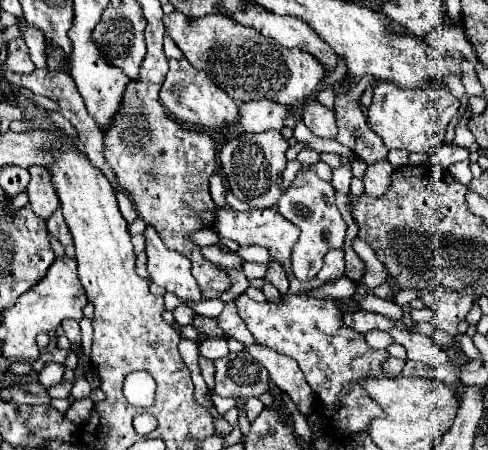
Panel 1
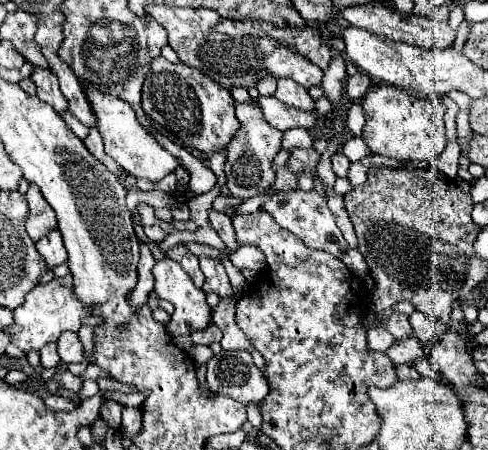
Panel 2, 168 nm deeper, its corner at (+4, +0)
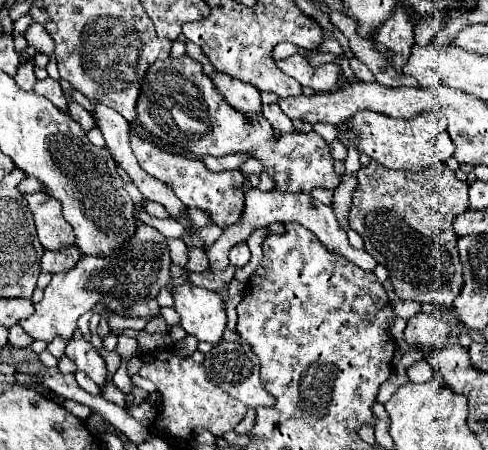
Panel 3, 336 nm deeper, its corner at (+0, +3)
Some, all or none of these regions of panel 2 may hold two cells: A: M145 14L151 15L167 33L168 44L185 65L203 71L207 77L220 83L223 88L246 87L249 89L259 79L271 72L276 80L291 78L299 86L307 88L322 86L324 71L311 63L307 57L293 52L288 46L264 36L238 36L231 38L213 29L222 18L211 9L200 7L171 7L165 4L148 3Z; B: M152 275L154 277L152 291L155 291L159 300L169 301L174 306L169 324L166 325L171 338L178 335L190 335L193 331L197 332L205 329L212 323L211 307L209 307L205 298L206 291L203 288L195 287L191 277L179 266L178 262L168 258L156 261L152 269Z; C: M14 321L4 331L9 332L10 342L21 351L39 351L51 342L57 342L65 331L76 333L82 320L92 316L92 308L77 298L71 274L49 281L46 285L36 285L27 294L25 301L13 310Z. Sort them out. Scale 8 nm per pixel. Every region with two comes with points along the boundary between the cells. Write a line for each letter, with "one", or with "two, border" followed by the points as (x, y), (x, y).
A: one
B: one
C: one

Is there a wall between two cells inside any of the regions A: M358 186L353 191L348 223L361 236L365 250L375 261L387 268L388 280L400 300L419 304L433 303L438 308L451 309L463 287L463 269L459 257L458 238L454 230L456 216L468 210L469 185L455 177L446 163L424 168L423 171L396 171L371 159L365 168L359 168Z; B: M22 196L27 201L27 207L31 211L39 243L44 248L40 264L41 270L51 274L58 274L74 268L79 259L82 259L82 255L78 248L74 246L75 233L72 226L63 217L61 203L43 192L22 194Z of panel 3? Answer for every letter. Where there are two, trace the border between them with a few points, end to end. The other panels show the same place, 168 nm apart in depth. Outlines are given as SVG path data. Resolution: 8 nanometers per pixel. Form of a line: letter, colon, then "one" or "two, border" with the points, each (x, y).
A: one
B: two, border (73, 245), (60, 247), (57, 250), (44, 249)

